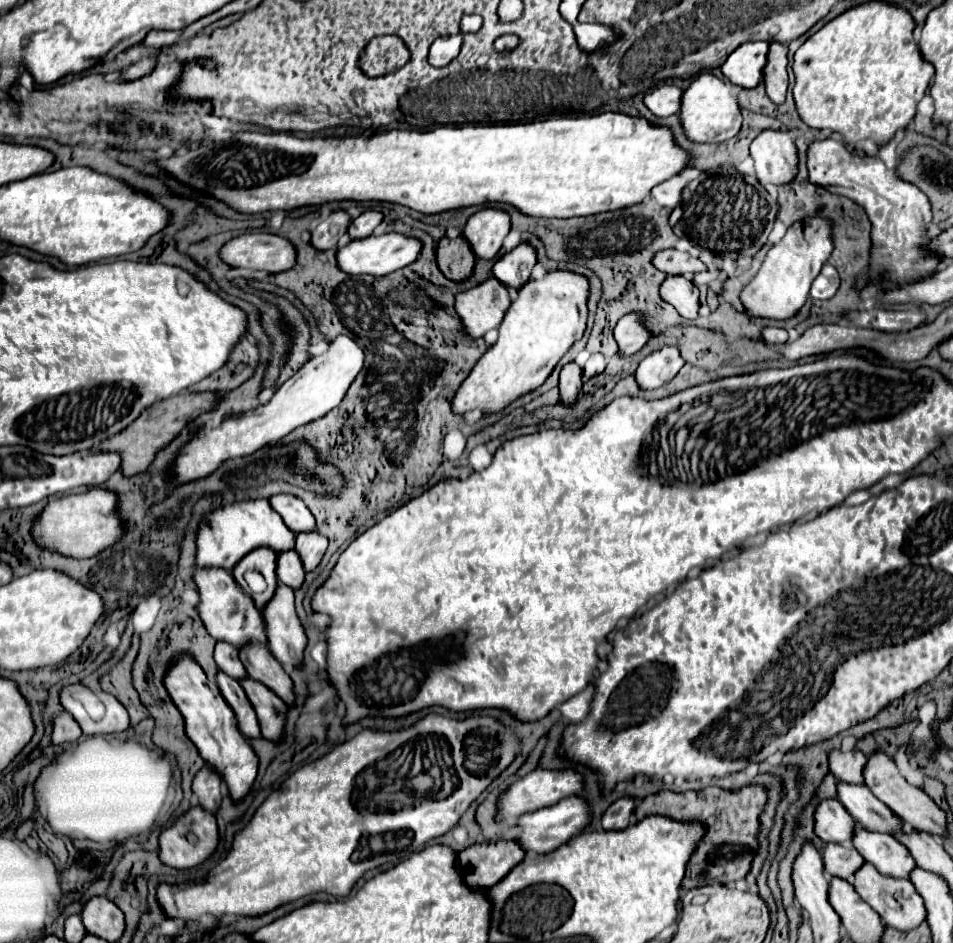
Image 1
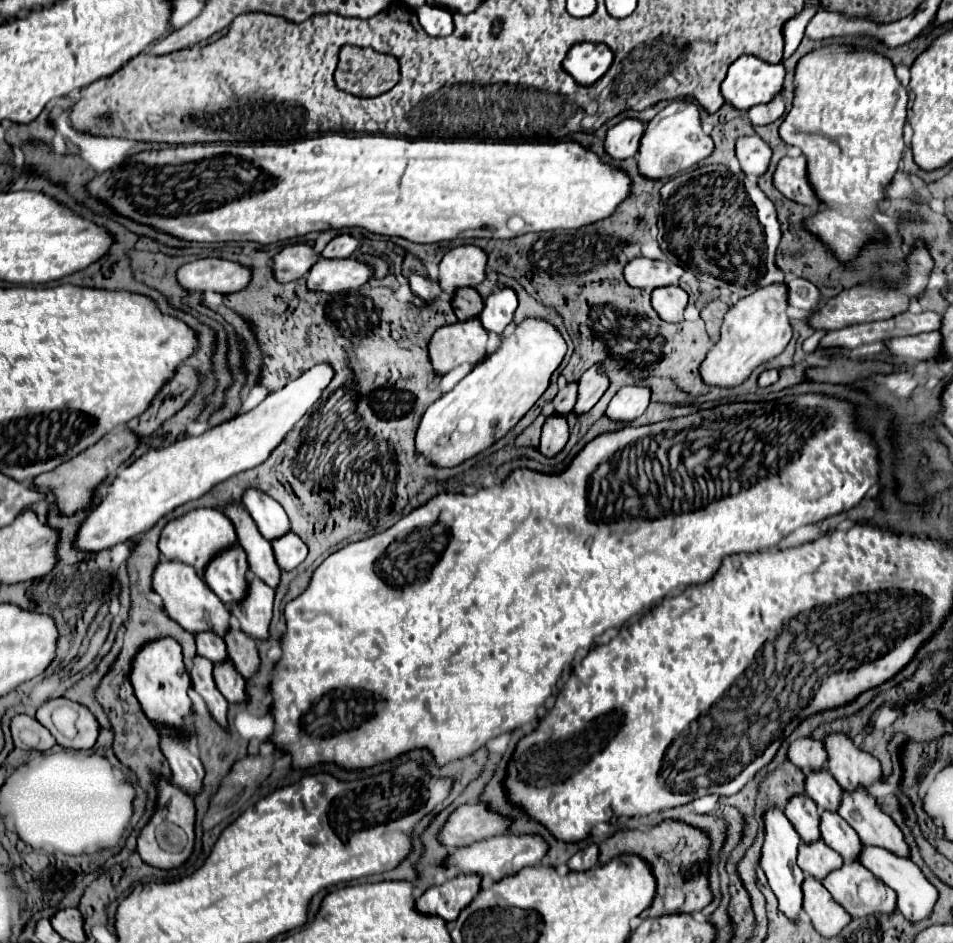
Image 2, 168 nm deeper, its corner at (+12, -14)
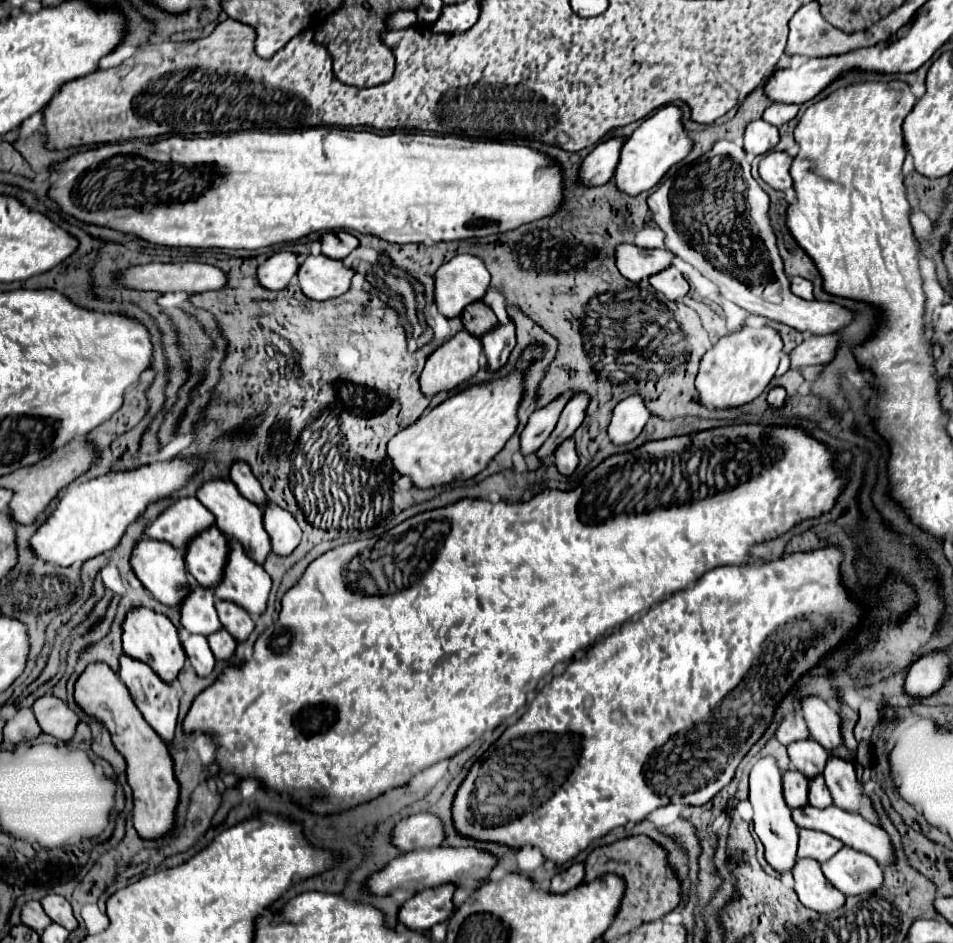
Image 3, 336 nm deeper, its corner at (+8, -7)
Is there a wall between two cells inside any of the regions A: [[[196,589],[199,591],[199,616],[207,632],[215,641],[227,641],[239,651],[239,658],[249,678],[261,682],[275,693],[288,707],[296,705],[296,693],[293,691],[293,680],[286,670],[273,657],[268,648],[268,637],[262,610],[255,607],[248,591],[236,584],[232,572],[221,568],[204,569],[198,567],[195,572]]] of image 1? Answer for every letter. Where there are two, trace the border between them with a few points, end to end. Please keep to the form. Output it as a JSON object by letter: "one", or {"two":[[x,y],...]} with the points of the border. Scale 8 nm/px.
{"A":{"two":[[267,643],[248,643],[239,651]]}}

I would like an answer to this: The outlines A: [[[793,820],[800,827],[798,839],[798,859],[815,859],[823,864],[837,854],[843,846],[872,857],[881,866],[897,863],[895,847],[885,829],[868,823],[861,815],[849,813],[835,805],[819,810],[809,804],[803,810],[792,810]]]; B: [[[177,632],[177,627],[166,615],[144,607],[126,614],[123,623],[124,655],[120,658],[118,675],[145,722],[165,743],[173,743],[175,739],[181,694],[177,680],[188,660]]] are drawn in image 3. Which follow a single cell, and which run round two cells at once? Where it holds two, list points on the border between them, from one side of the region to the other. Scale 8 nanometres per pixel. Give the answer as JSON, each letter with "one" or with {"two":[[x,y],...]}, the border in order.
{"A":{"two":[[800,828],[811,828],[826,832],[837,838],[844,845]]},"B":{"two":[[124,655],[126,654],[131,658],[144,662],[161,680],[165,682],[176,681]]}}

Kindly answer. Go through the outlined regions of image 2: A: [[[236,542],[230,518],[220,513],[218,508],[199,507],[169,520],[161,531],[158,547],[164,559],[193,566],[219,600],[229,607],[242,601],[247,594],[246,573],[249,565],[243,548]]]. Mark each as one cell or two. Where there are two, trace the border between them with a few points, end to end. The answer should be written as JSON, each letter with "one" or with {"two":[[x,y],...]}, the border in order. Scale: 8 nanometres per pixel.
{"A":{"two":[[235,543],[228,545],[206,564],[203,570],[204,576]]}}

